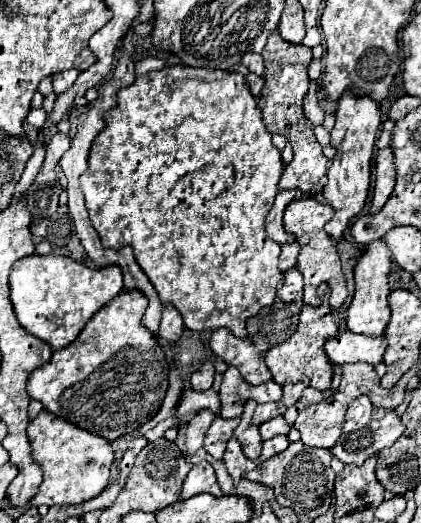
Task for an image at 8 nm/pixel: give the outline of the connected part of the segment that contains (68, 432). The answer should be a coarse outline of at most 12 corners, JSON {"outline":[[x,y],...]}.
{"outline":[[45,410],[29,422],[43,484],[31,506],[75,506],[109,484],[109,440]]}

